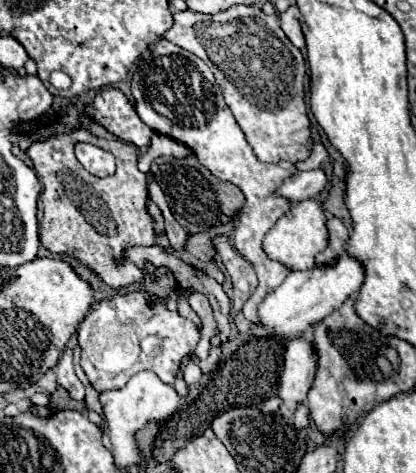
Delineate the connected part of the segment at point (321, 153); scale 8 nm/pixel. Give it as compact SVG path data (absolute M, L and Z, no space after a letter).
M314 143L314 149L312 149L312 155L306 159L296 163L296 169L298 171L308 171L308 169L316 169L320 167L324 161L328 161L328 151L322 143Z

